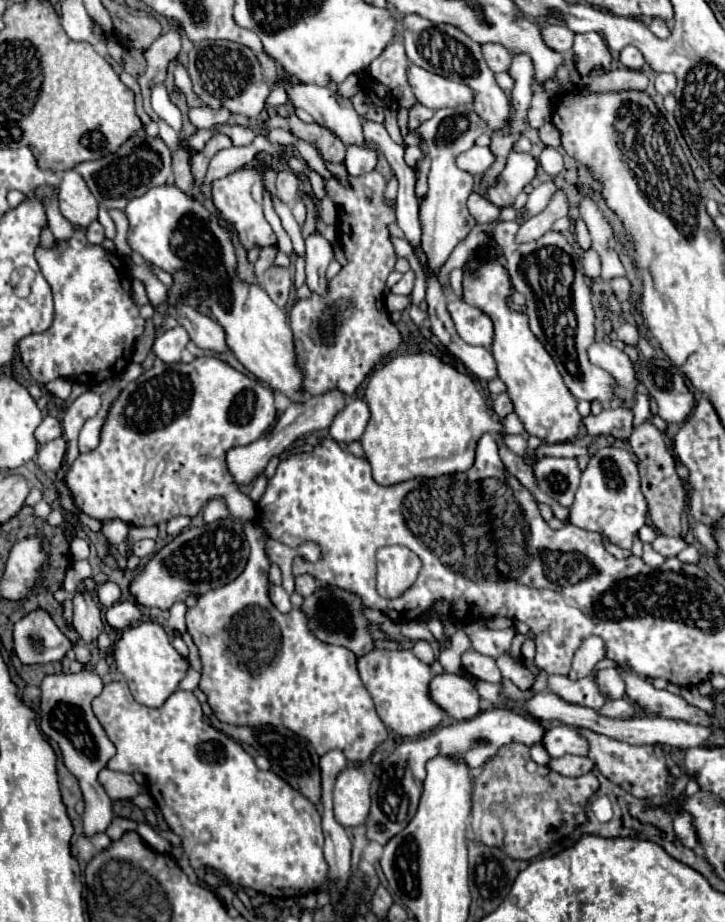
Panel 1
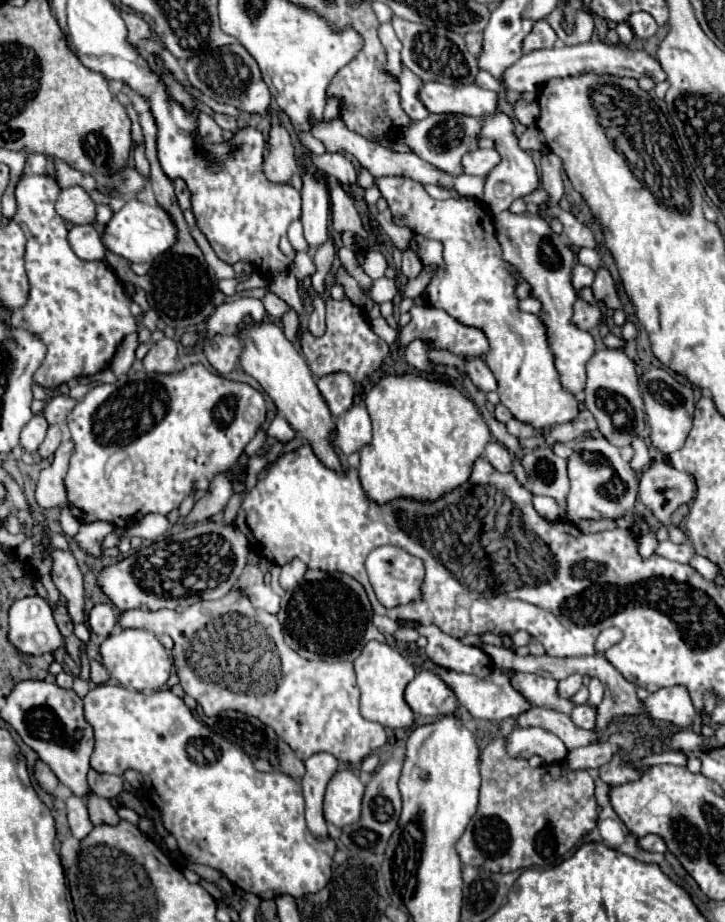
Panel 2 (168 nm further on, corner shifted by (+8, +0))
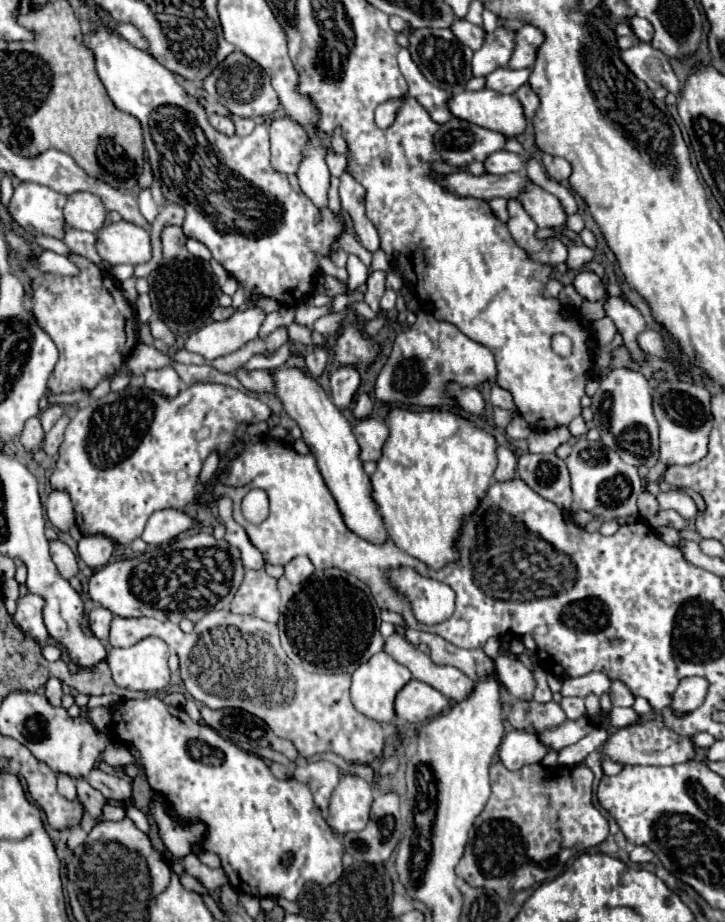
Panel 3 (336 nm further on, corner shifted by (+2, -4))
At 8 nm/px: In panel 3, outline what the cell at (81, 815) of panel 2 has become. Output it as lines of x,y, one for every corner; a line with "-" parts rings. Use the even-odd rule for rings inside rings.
58,774
58,792
66,798
66,800
76,800
76,782
70,776

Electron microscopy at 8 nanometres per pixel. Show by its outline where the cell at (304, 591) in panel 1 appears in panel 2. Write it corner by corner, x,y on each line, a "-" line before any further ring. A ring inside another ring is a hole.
294,558
290,564
284,564
284,566
282,566
280,586
282,586
284,590
294,588
294,584
298,584
304,574
306,574
306,564
302,564
302,560

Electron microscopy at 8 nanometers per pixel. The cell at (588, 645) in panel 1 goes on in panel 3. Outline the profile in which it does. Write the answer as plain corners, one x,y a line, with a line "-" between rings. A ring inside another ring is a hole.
570,696
570,698
562,698
560,706
562,706
562,710
566,712
566,716
568,716
570,720
574,720
574,718
580,718
580,716
584,716
584,714
586,714
586,706
584,706
584,698
578,698
578,696

